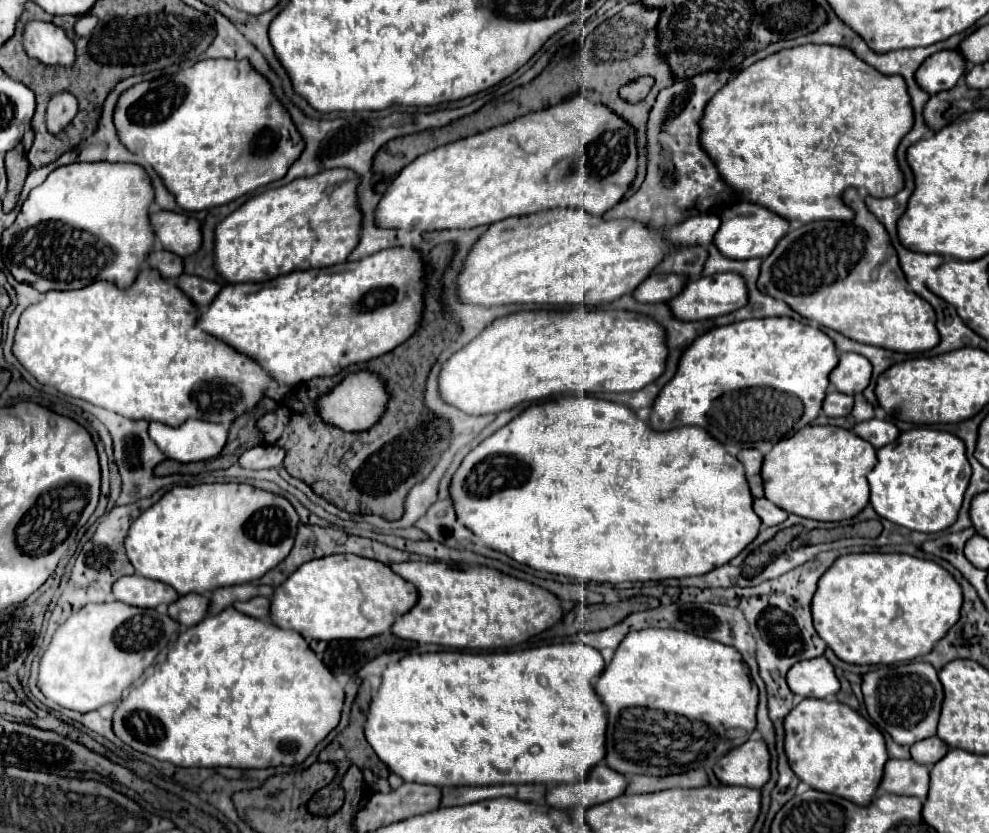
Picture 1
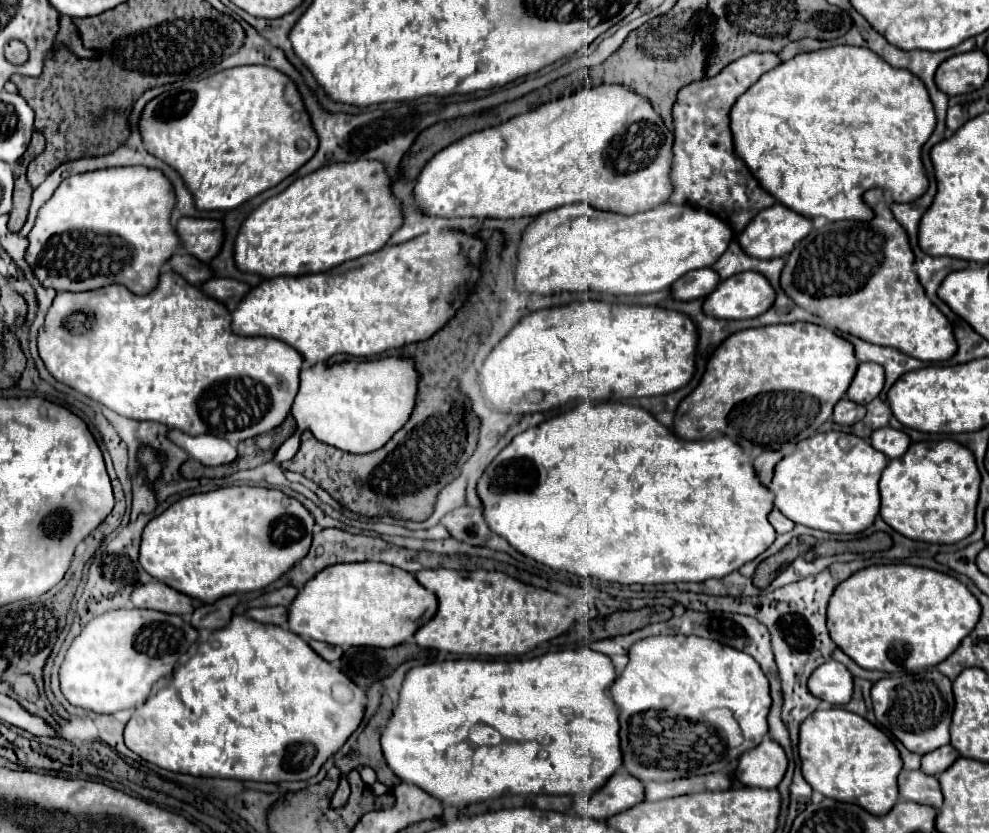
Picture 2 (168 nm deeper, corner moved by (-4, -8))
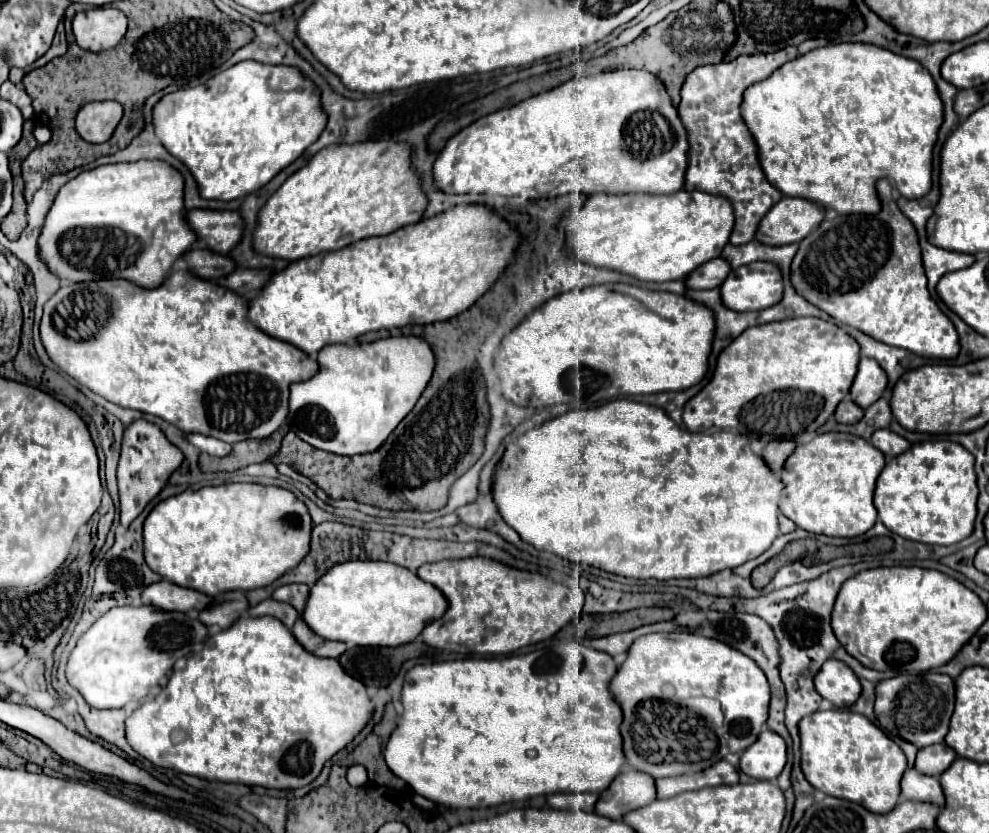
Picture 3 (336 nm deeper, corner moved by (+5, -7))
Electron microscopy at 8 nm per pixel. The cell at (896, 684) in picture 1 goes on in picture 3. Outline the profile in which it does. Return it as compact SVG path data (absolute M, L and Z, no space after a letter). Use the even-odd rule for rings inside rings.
M924 672L924 674L900 674L888 680L880 680L876 684L876 702L874 702L874 714L878 722L892 734L900 736L906 742L912 742L916 748L926 748L938 742L944 742L944 736L948 732L948 722L954 710L954 680L946 674L936 672Z

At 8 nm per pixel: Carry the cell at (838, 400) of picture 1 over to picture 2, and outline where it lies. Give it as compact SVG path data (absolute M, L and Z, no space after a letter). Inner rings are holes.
M843 397L837 405L835 405L835 411L833 411L833 421L839 423L839 425L853 425L857 421L861 421L865 417L867 409L859 403L853 403L851 399Z

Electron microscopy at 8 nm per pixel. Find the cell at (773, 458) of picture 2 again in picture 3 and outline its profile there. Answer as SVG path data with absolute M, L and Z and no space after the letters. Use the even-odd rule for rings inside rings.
M774 440L770 444L764 446L762 450L762 460L766 462L766 466L778 476L782 472L782 464L784 460L794 452L794 442L786 442L786 440Z

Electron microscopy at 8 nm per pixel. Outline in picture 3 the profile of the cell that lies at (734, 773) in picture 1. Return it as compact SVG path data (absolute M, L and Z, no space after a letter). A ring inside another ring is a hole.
M764 728L758 740L740 756L740 772L756 780L776 780L786 764L786 744L772 730Z

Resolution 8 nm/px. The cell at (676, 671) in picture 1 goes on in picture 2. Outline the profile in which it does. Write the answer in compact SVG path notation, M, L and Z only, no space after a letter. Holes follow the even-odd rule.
M661 635L637 641L611 693L619 707L623 767L643 783L723 771L727 753L731 757L731 751L723 735L703 719L703 713L709 709L731 709L731 715L735 715L745 735L743 751L757 747L767 733L771 695L765 673L751 655L713 639ZM695 721L699 721L699 727L693 727ZM695 731L699 731L699 735L695 735ZM707 747L715 747L717 751ZM719 751L723 751L723 759Z

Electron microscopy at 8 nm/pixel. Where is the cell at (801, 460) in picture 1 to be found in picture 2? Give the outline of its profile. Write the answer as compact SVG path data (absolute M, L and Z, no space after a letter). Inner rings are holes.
M843 431L817 433L797 445L797 449L783 457L775 469L771 489L775 493L775 507L797 525L827 533L861 533L873 525L879 513L879 477L887 465L887 457L881 451L875 451L867 441L857 435Z

